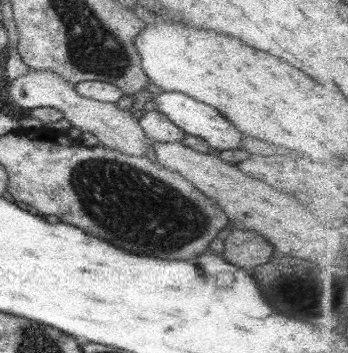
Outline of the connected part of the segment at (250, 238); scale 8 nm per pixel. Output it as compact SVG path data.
M231 228L223 240L223 251L220 256L229 264L251 269L265 264L271 258L273 246L261 235L251 230Z

